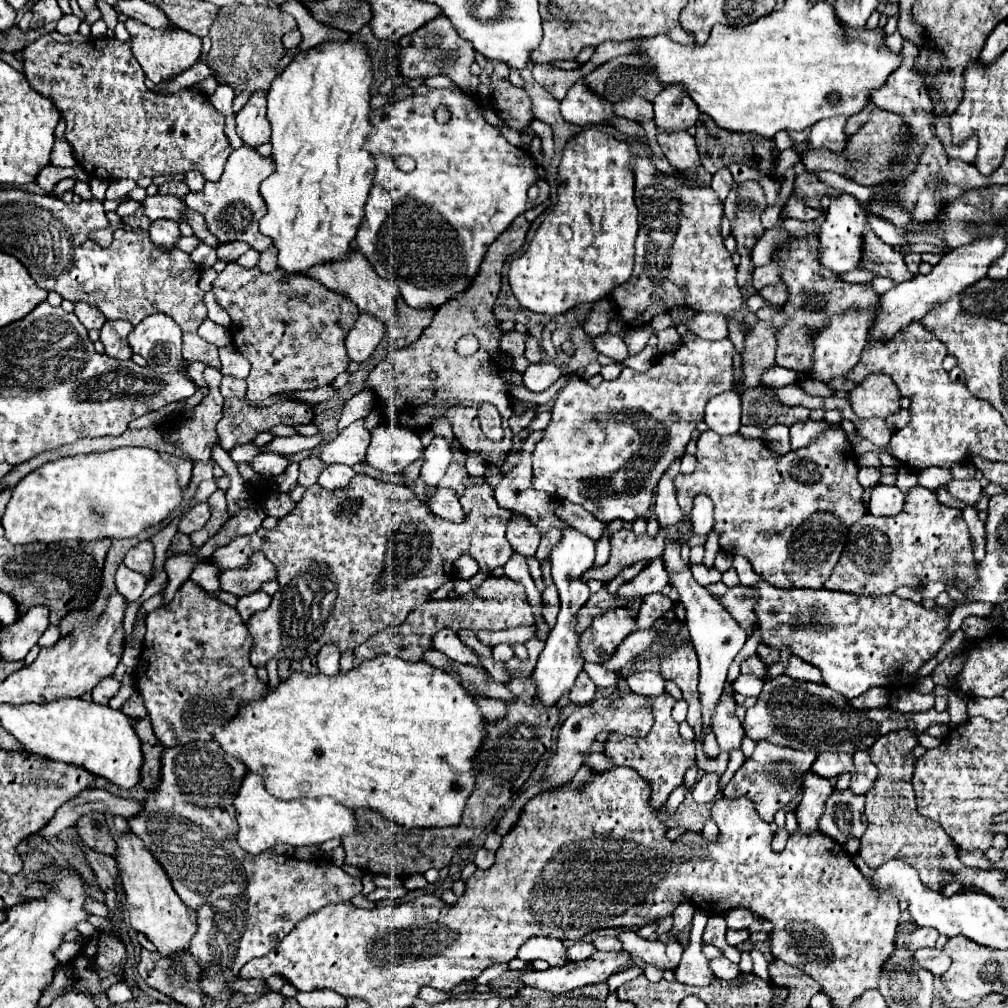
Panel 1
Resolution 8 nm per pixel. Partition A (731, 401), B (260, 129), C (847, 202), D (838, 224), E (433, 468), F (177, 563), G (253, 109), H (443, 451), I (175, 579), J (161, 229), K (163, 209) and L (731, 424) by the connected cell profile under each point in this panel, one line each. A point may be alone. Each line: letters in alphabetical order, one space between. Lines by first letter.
A L
B G
C D
E H
F I
J
K

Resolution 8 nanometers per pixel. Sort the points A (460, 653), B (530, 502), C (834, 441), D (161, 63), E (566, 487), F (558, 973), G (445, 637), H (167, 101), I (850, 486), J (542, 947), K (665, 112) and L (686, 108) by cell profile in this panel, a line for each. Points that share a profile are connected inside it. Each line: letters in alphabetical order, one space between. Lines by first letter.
A G
B
C I
D
E
F
H
J
K L

